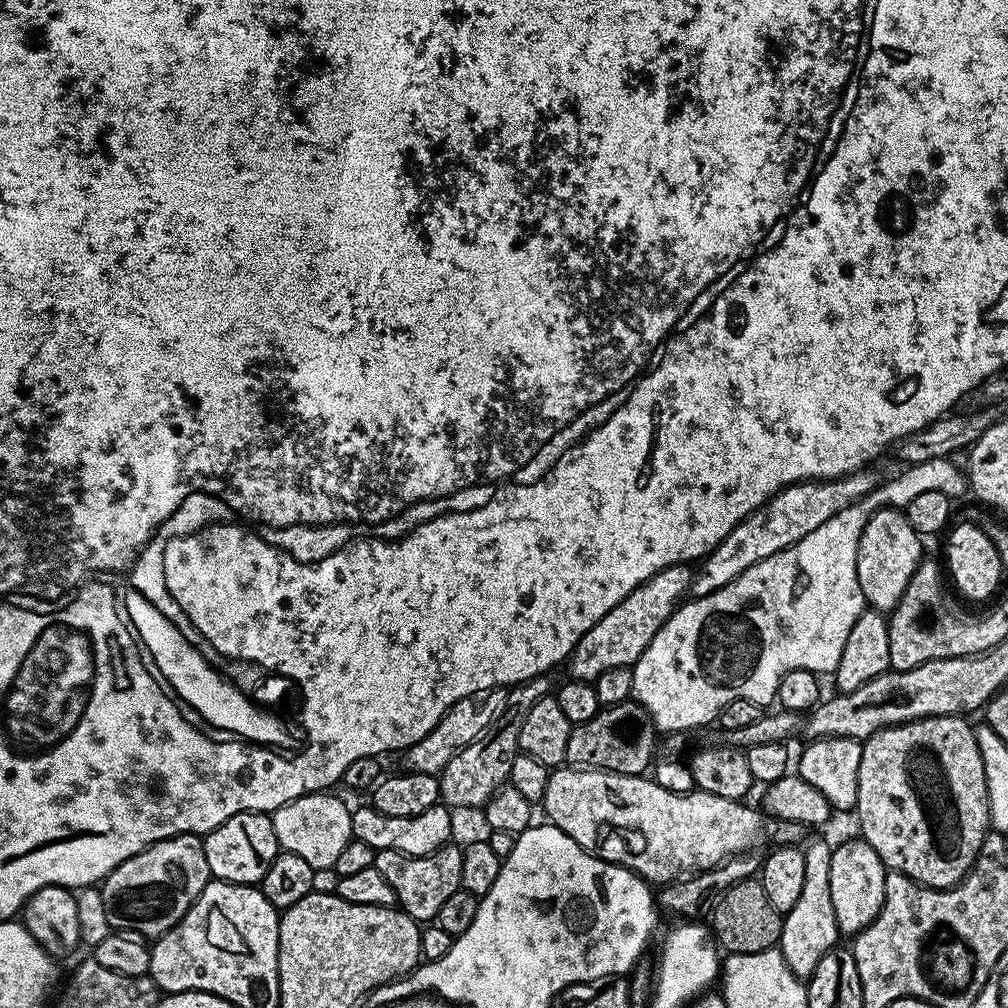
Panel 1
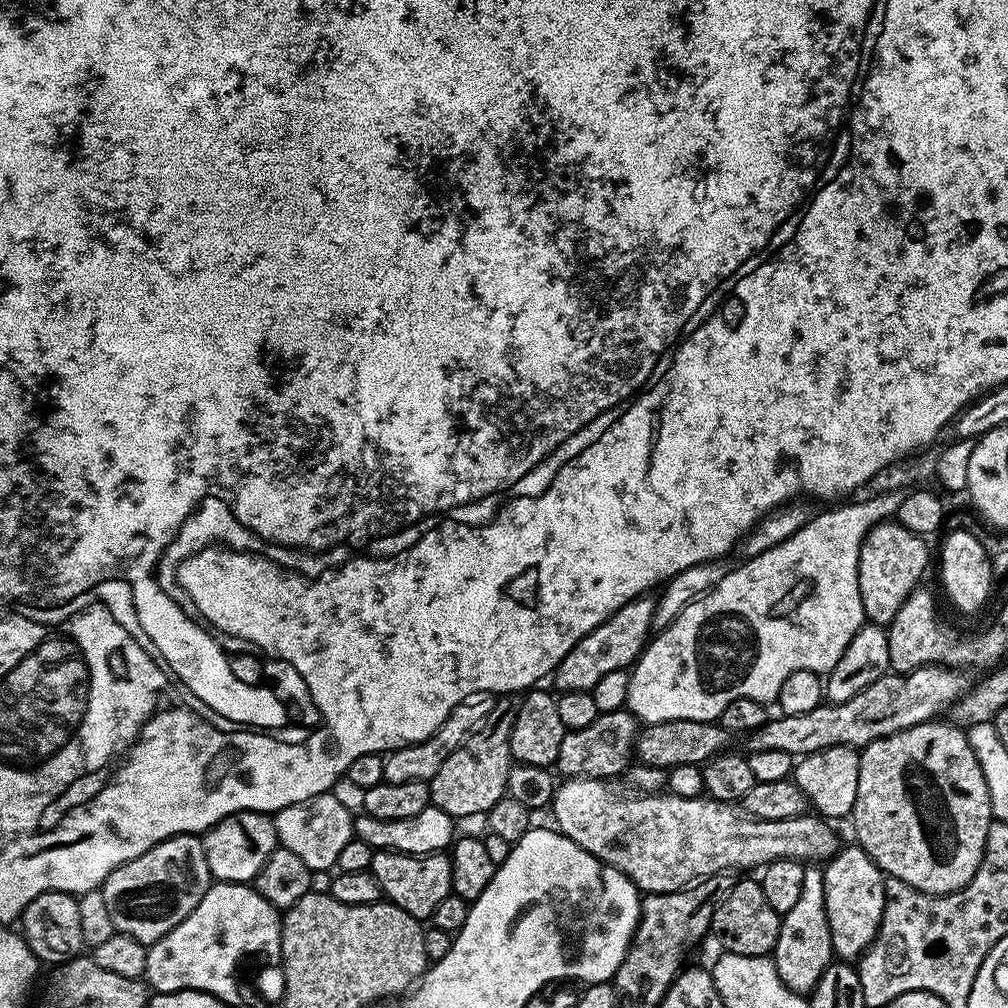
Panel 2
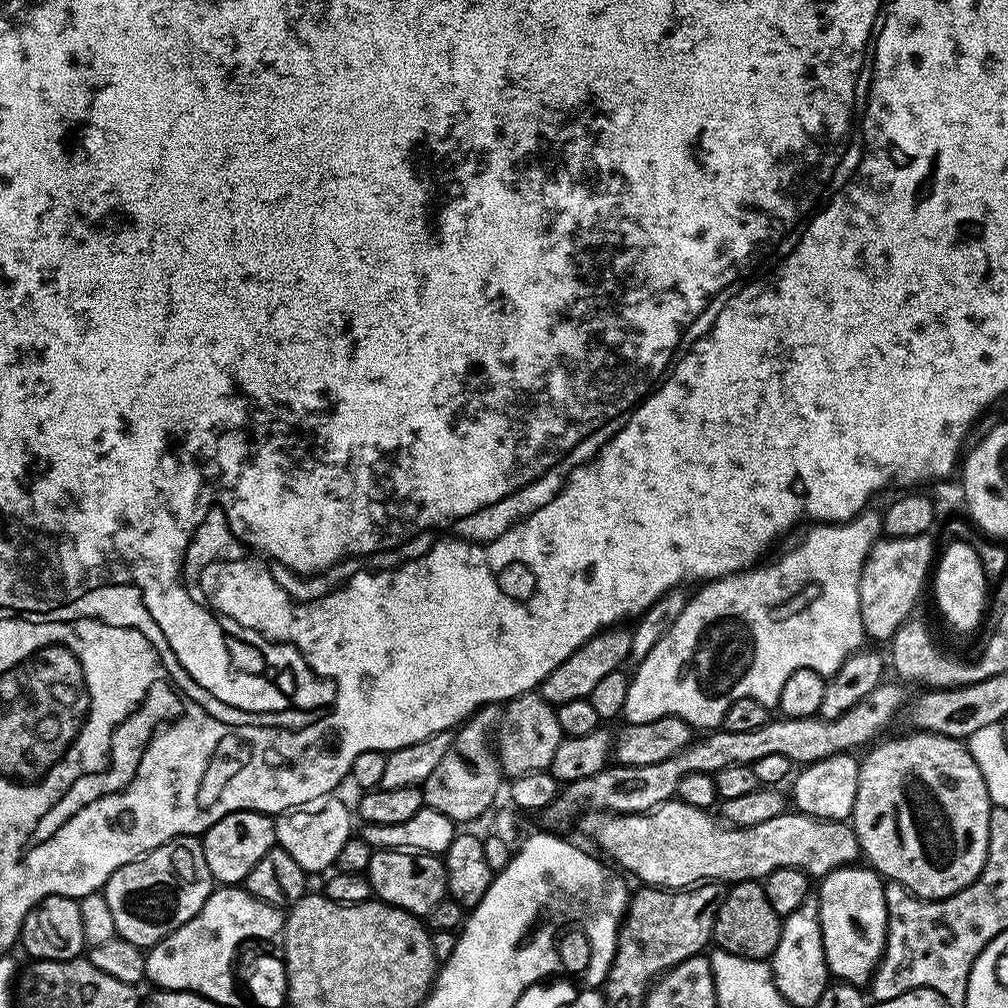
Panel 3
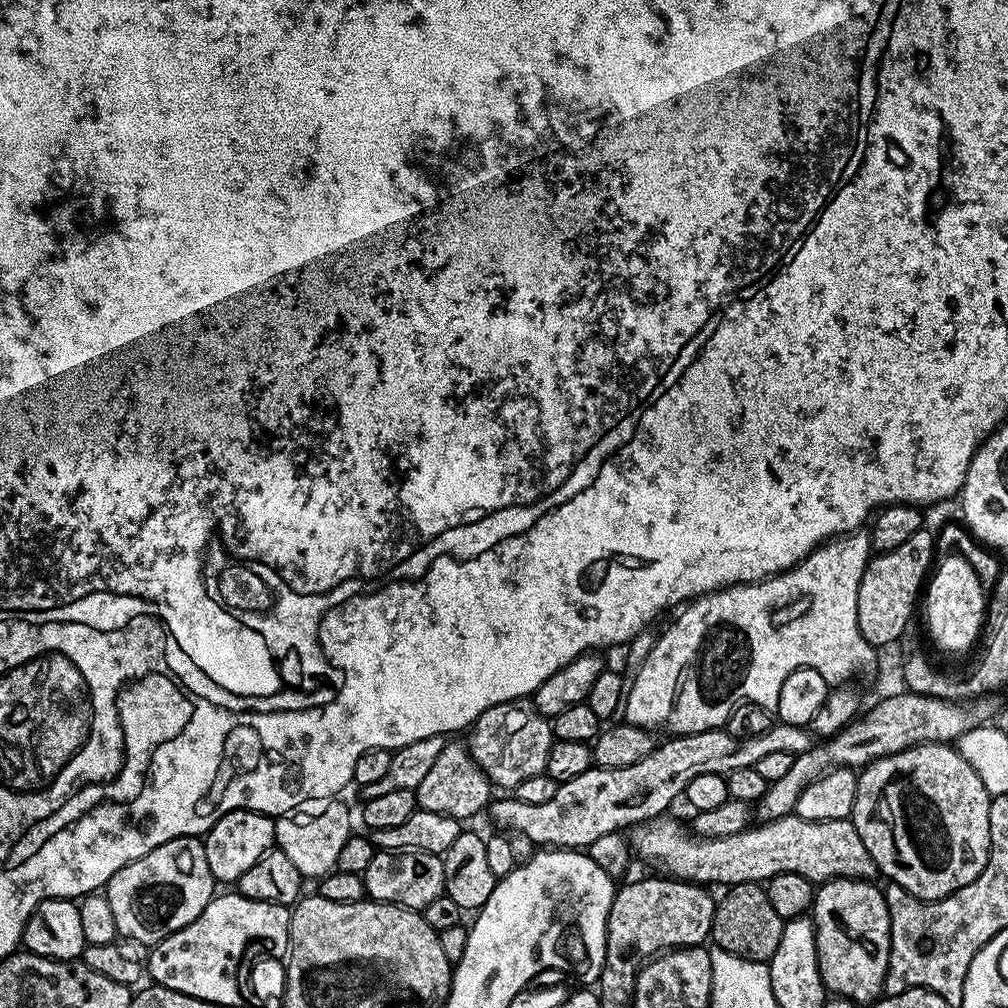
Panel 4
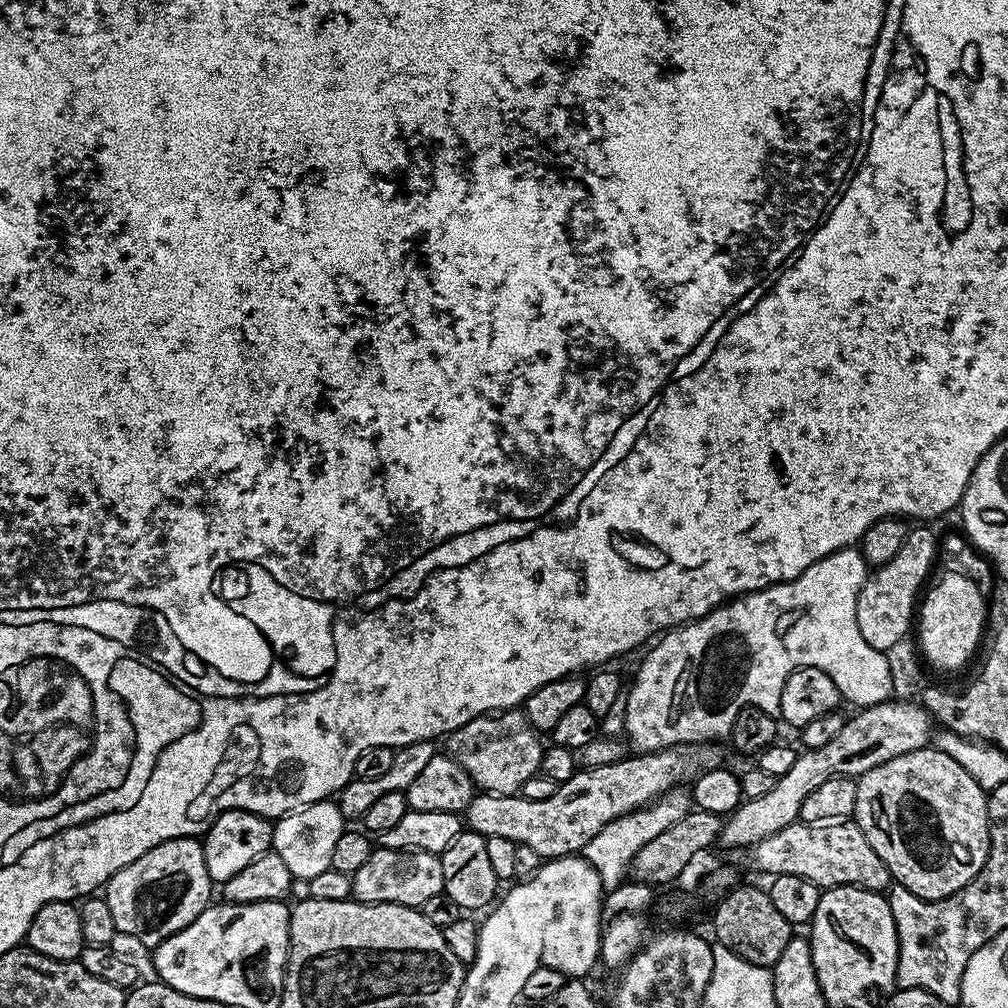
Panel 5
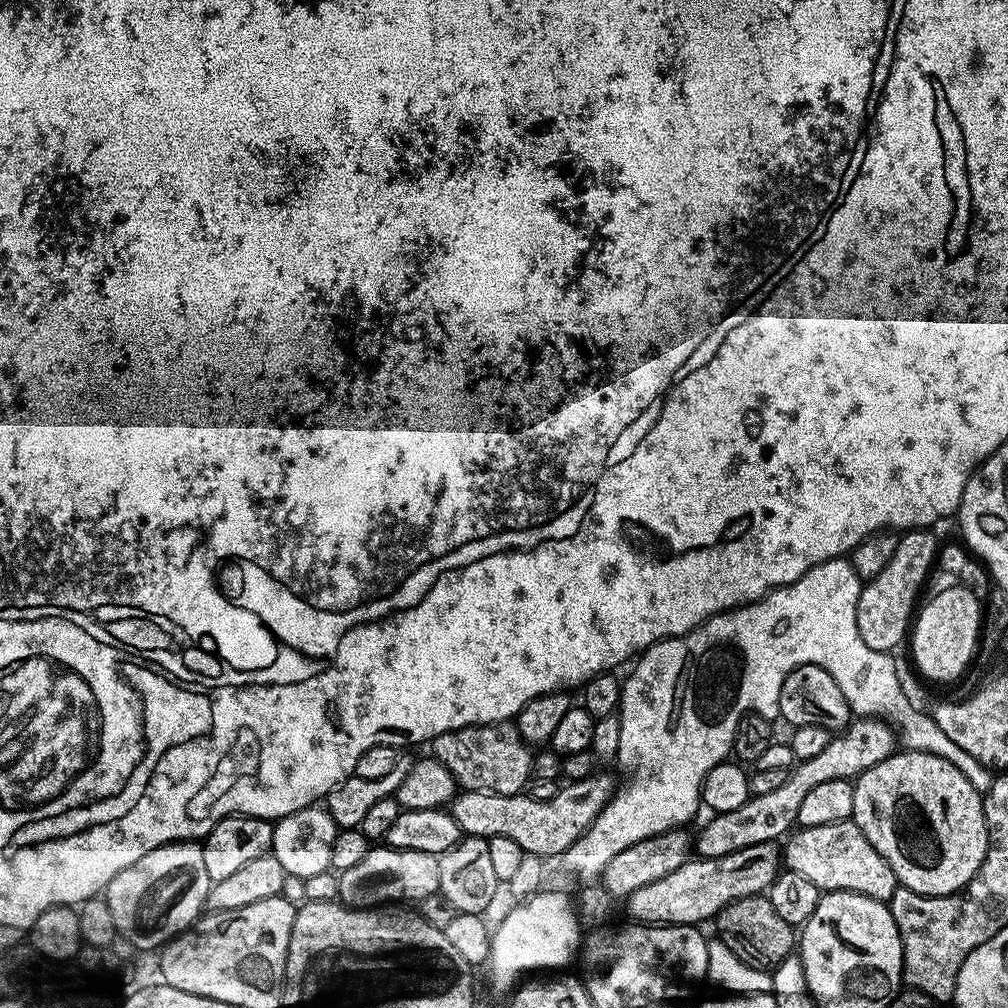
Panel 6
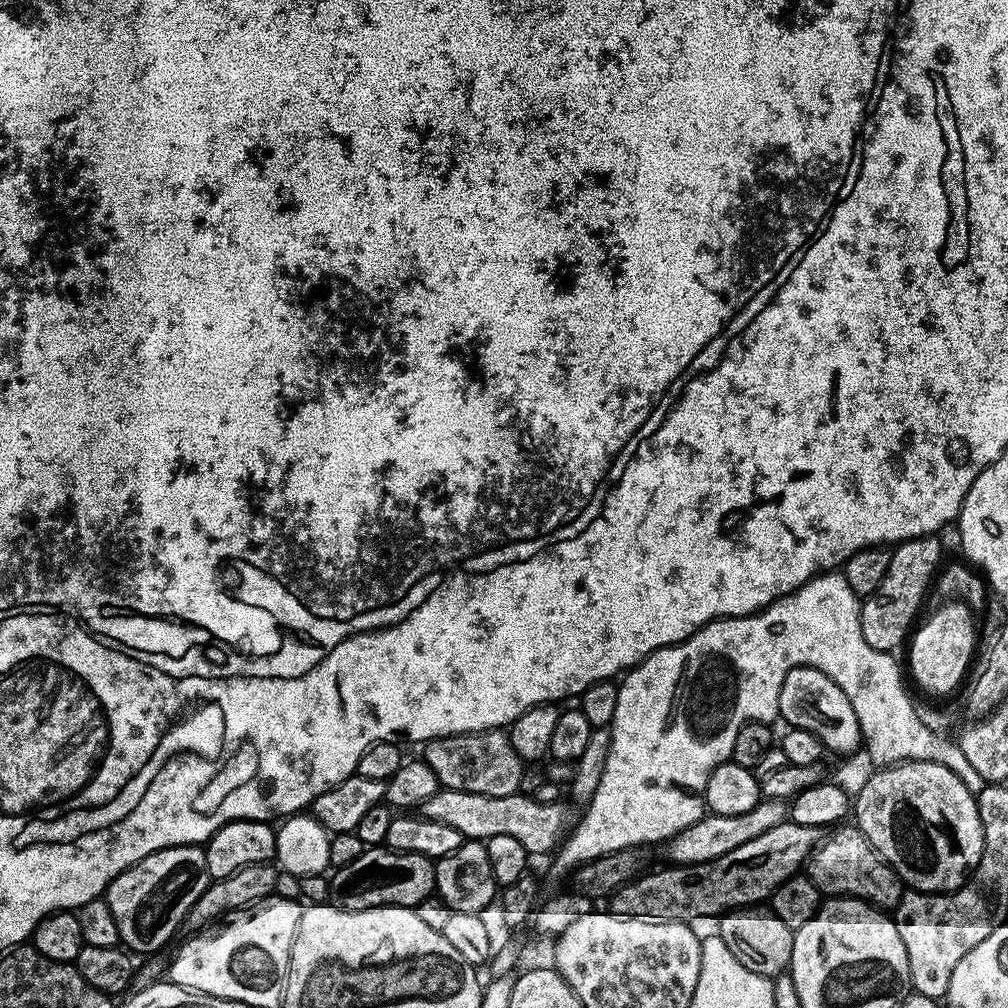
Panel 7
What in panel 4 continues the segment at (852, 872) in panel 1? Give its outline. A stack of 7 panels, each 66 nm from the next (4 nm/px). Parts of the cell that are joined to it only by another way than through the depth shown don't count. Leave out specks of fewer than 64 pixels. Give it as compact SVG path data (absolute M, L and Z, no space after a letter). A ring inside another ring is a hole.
M843 878L825 880L815 889L814 899L810 909L811 919L814 921L816 926L818 966L820 967L824 987L833 997L852 1000L858 1006L864 1006L864 1004L868 1004L868 1006L875 1005L876 1001L884 995L884 979L888 973L888 963L890 962L890 946L892 945L892 935L890 934L890 914L888 913L888 907L884 901L883 891L881 891L879 887L876 889L874 885L875 883L866 880L845 880Z

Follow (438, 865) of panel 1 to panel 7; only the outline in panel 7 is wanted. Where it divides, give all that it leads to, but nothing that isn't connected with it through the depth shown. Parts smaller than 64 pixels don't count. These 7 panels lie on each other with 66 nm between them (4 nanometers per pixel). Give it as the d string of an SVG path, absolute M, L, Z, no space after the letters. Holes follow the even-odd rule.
M387 846L369 847L354 862L339 865L335 872L336 877L330 880L331 895L339 907L349 910L385 906L415 909L433 895L436 887L436 870L429 857L420 852L397 852Z

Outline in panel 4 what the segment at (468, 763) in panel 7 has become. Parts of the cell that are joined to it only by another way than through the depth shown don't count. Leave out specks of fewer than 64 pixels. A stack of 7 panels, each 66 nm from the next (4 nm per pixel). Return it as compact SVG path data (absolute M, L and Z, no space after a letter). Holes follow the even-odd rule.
M528 698L507 700L498 706L490 706L490 710L486 710L470 725L466 732L467 736L466 747L476 765L485 772L490 783L497 789L508 790L514 790L522 782L526 782L526 778L545 775L546 758L550 758L550 750L554 743L551 719L539 712Z

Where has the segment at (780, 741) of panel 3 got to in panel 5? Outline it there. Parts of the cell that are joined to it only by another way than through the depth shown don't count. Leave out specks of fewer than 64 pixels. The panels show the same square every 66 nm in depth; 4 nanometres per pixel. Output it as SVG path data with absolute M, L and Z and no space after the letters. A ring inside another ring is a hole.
M709 742L644 750L639 753L641 756L629 755L616 764L578 770L567 782L559 785L550 798L541 800L531 800L523 794L476 794L468 803L466 824L471 831L486 838L506 838L515 844L530 846L542 858L580 854L594 834L619 816L645 807L673 786L680 786L687 776L692 778L710 768L721 767L720 752L716 748L719 747Z

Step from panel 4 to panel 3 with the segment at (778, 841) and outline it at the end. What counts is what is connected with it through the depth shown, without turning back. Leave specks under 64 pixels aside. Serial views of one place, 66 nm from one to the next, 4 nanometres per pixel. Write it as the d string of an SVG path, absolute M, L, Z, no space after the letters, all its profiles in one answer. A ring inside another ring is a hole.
M678 798L659 804L651 812L603 816L599 811L592 810L587 815L584 828L596 839L597 846L605 852L603 855L613 865L621 864L616 866L623 869L629 877L637 876L641 885L653 888L679 890L691 888L701 882L727 882L729 885L734 885L740 880L763 881L764 877L769 876L774 870L783 868L797 868L809 878L823 878L829 872L855 865L862 856L860 843L851 823L819 820L795 810L783 812L778 818L770 818L770 822L762 822L761 825L749 828L725 826L711 811L683 804Z

